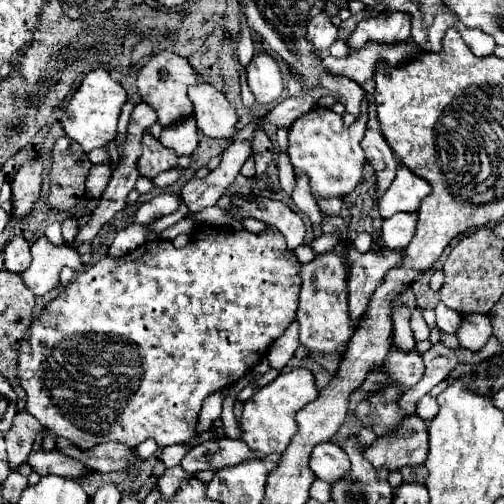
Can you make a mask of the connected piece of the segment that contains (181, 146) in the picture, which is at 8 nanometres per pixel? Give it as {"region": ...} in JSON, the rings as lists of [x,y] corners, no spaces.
{"region":[[[182,118],[176,126],[168,126],[168,130],[162,130],[160,142],[162,146],[168,146],[172,150],[176,150],[178,156],[190,156],[196,146],[198,146],[198,138],[196,138],[196,118]]]}

